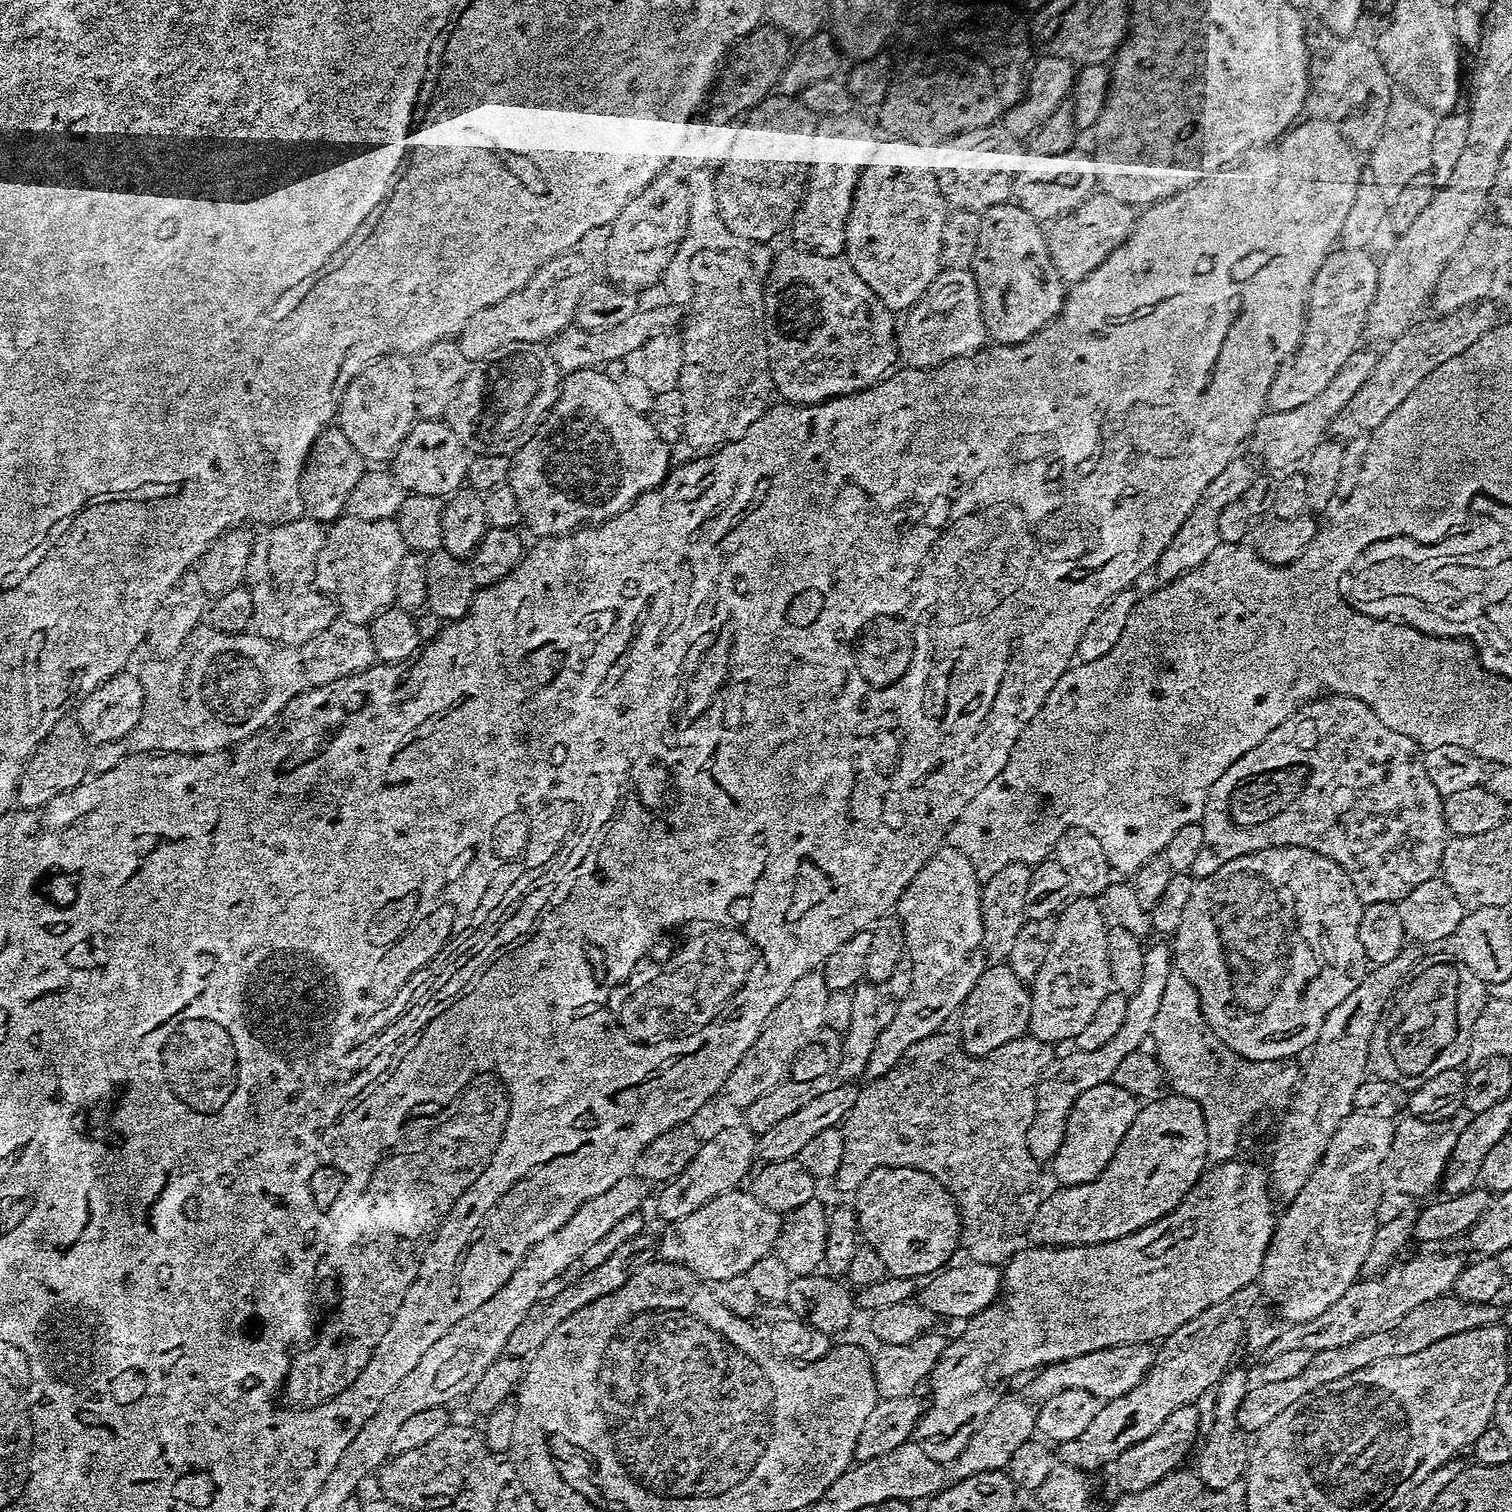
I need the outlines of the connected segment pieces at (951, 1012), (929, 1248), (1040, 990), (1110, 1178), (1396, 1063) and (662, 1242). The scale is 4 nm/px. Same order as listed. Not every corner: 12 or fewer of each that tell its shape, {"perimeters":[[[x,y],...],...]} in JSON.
{"perimeters":[[[941,847],[900,896],[910,994],[869,1077],[959,1013],[986,967],[980,890]],[[917,1168],[854,1193],[891,1275],[927,1278],[960,1248],[952,1195]],[[1076,896],[1030,984],[1030,1035],[1075,1041],[1113,991],[1109,925]],[[1149,1100],[1096,1180],[1057,1187],[1041,1245],[1105,1244],[1209,1167],[1198,1102]],[[1421,955],[1370,1038],[1400,1090],[1463,1065],[1486,986]],[[733,1190],[671,1221],[658,1256],[705,1282],[775,1249],[781,1213]]]}

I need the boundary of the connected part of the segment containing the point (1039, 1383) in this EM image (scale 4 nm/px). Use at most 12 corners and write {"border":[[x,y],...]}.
{"border":[[1123,1344],[1047,1363],[1033,1401],[1062,1390],[1122,1398],[1148,1373],[1150,1348]]}

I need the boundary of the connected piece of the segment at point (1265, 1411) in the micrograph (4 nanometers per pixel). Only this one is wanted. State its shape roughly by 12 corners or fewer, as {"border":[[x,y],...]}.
{"border":[[1445,1294],[1398,1326],[1318,1350],[1291,1378],[1253,1383],[1238,1407],[1262,1431],[1302,1394],[1370,1362],[1418,1354],[1501,1319],[1495,1303]]}

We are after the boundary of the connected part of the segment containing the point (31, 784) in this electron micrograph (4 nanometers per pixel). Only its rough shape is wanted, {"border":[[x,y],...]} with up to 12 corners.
{"border":[[75,726],[37,751],[19,807],[51,810],[84,791],[94,753]]}

